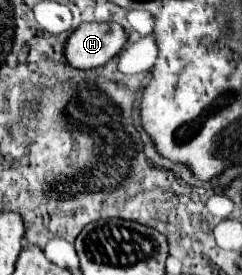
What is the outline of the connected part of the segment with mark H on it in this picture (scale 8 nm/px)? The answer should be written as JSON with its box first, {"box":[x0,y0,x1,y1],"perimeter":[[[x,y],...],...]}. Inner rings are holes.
{"box":[64,22,128,68],"perimeter":[[[116,22],[80,24],[64,44],[64,58],[72,68],[98,68],[112,60],[126,40],[128,34]]]}

